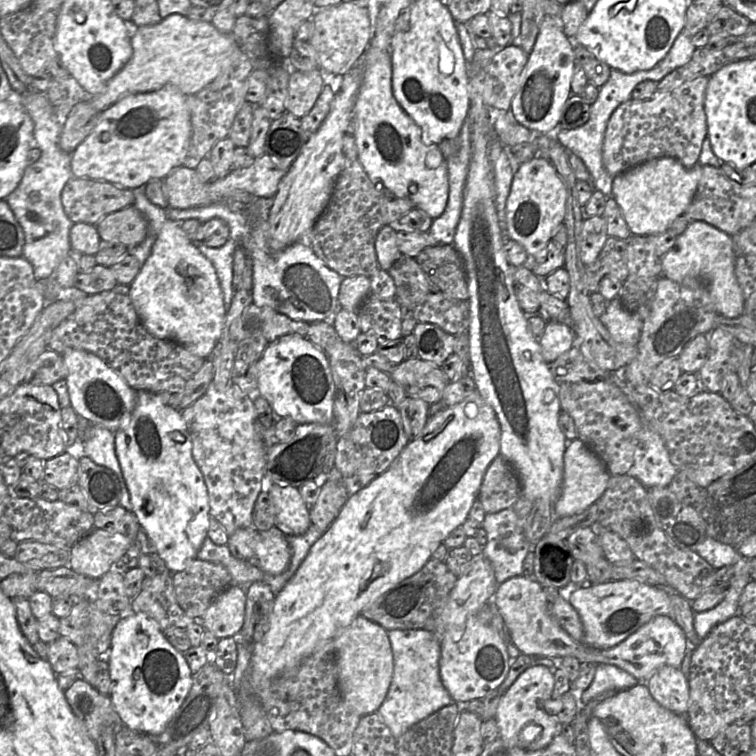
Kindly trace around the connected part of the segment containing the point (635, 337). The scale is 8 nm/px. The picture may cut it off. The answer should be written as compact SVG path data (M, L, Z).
M620 298L608 302L600 319L616 342L627 345L637 344L642 331L643 320L635 313L627 310Z

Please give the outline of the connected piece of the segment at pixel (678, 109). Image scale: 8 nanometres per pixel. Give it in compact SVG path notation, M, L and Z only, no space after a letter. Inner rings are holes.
M698 77L674 89L657 90L649 99L631 99L620 104L612 113L604 136L602 159L607 172L614 177L643 162L662 157L675 158L686 168L692 168L698 164L702 144L707 137L704 100L708 81L709 77Z

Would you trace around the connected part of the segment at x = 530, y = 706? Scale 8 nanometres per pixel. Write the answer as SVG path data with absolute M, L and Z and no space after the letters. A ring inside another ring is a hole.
M532 665L523 671L513 684L501 697L495 720L499 729L499 737L511 746L517 746L529 751L540 750L547 747L557 734L556 718L544 709L546 700L551 699L554 689L554 673L545 665ZM529 723L535 723L542 727L542 733L532 744L523 744L521 739L522 729Z

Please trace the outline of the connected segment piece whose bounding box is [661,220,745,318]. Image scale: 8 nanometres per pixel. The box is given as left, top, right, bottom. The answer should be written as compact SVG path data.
M691 221L686 230L677 236L674 246L661 259L662 276L679 284L685 278L702 279L707 286L719 315L736 318L743 314L745 299L735 276L735 252L732 237L703 221Z

